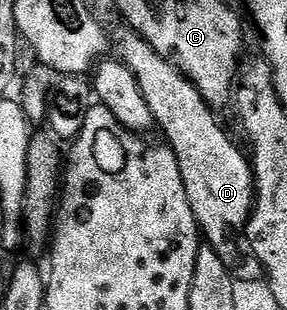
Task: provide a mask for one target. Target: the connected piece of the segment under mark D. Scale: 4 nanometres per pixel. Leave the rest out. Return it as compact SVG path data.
M120 24L116 31L111 31L110 42L116 51L115 57L134 72L138 84L142 88L142 96L146 96L146 104L150 104L150 112L154 112L154 120L158 130L164 133L163 141L174 152L178 160L178 172L182 172L182 184L186 184L186 200L190 200L190 212L194 212L194 220L200 226L203 241L226 264L233 279L242 281L261 281L265 277L264 265L256 258L252 246L248 242L246 227L254 209L254 175L249 155L232 143L232 138L220 127L215 118L213 107L209 106L198 88L176 66L158 56L135 30Z

